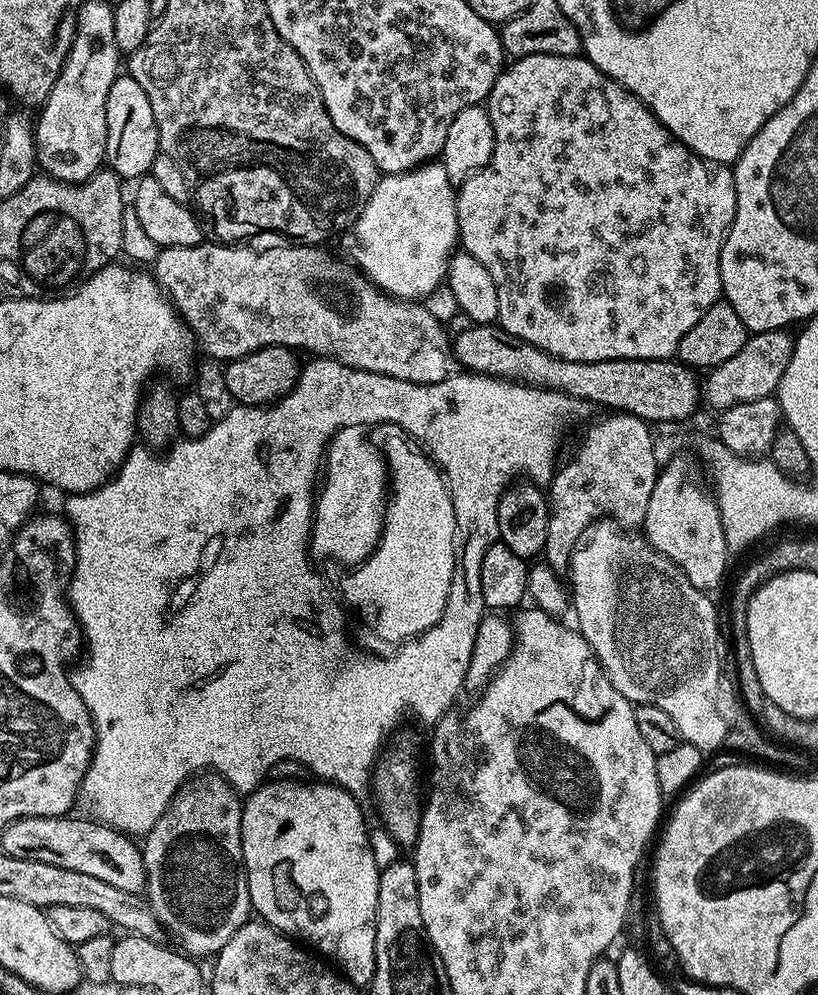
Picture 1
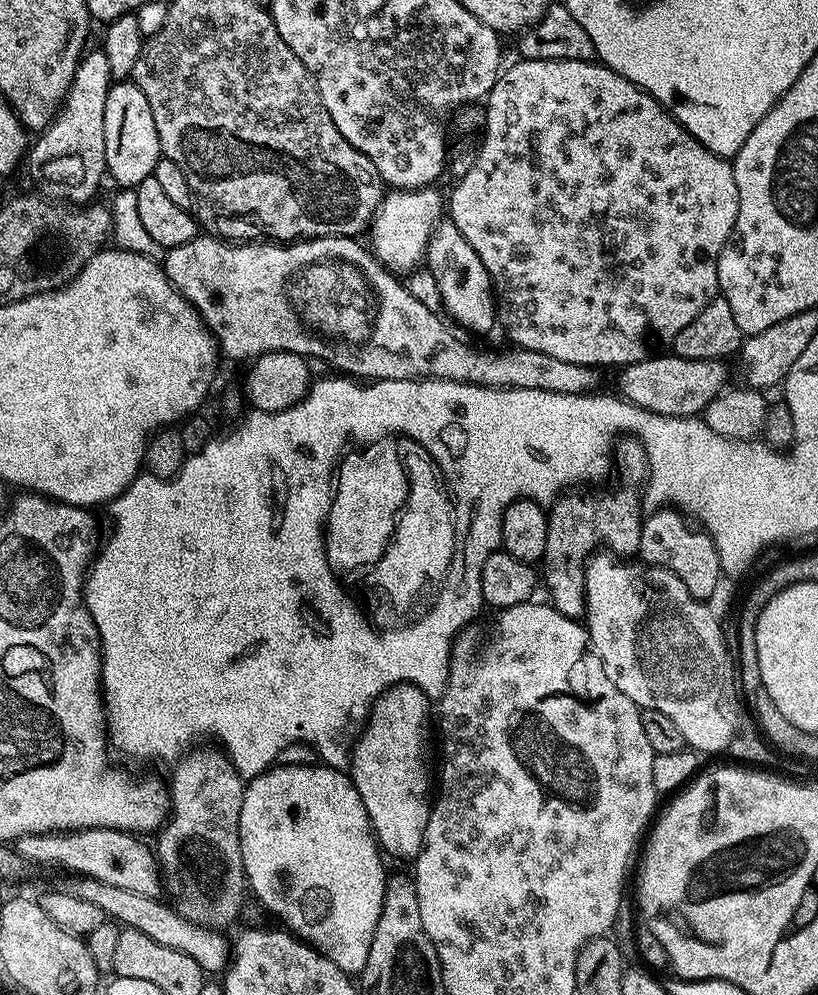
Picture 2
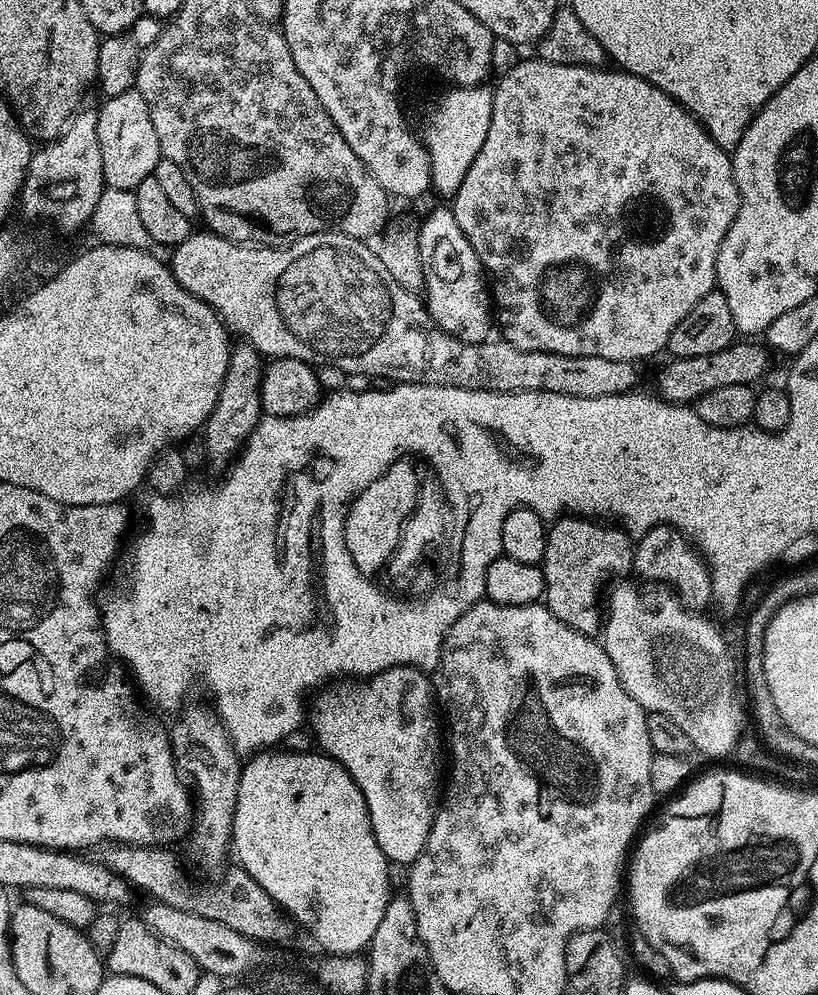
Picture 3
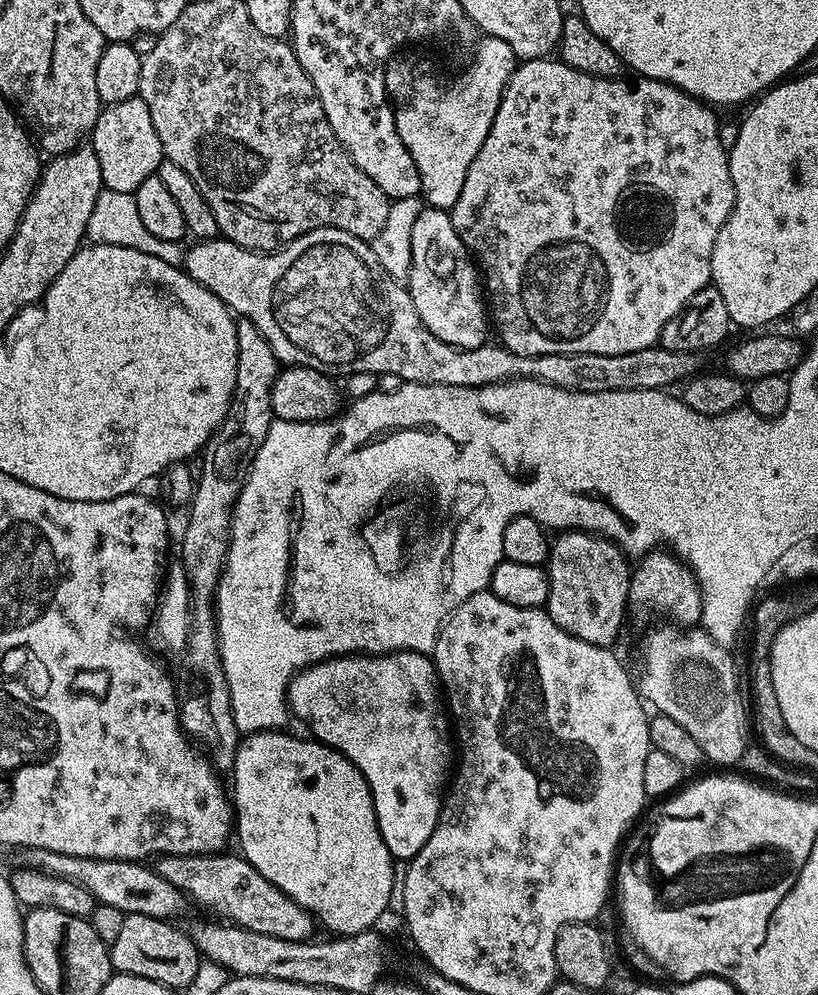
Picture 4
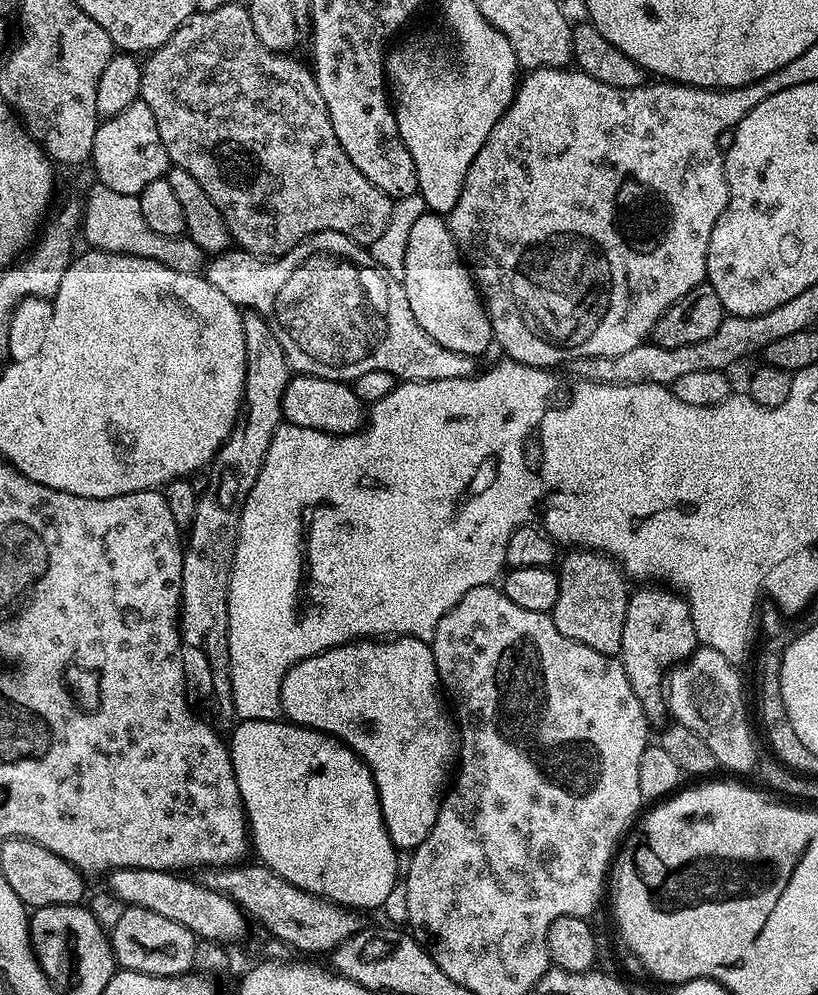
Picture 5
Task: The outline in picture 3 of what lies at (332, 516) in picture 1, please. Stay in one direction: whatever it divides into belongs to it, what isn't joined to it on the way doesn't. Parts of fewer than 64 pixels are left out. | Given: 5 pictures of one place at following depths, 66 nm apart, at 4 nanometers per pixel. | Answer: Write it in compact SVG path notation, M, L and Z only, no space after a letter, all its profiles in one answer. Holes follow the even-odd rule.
M408 458L394 461L377 480L355 493L347 505L344 517L344 544L352 555L356 568L362 573L373 574L372 572L378 571L383 564L385 567L396 552L404 524L420 496L421 477L416 476L411 462L413 463Z

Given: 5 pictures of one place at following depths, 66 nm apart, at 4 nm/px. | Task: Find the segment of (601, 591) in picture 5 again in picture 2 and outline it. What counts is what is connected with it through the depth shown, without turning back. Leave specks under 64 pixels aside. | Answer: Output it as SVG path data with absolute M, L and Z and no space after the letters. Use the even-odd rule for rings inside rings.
M625 435L617 439L614 468L620 471L620 480L624 483L621 488L612 488L609 492L572 490L561 495L547 509L542 584L548 587L547 599L552 607L571 620L580 620L584 615L584 566L589 556L604 549L621 558L632 558L640 550L640 531L644 525L640 487L648 478L648 452L636 437Z

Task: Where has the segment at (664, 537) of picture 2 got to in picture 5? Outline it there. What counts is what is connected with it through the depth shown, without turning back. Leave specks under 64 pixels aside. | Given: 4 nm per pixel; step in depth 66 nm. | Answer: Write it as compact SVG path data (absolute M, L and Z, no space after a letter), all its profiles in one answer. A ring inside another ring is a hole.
M664 586L637 588L640 589L637 592L635 589L628 597L626 626L622 626L622 646L618 659L638 702L642 702L649 725L663 725L669 715L664 689L666 673L696 651L696 627L692 621L692 609L683 596Z

